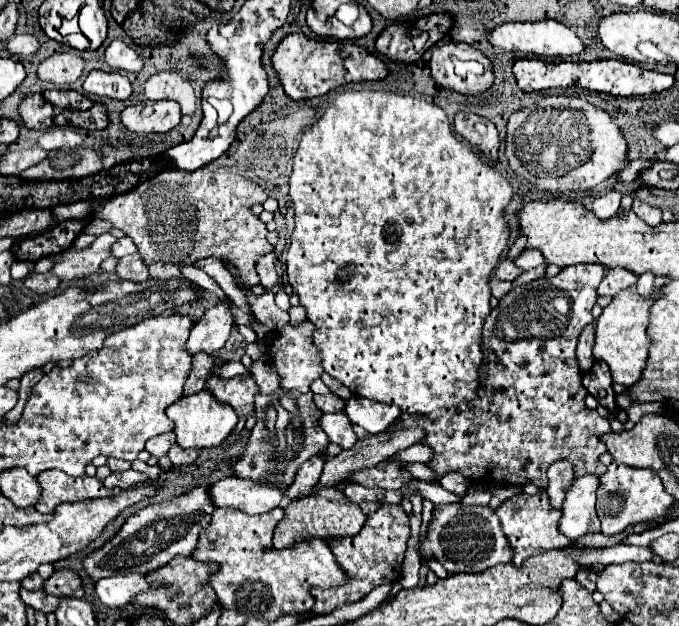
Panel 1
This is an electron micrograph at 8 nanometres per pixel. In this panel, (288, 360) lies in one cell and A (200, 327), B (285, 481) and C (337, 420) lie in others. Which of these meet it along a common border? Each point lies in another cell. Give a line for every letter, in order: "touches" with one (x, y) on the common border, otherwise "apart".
A: apart
B: touches (294, 390)
C: apart

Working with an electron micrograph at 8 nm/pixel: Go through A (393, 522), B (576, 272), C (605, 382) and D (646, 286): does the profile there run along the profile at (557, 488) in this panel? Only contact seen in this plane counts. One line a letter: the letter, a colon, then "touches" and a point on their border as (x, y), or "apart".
A: apart
B: touches (553, 463)
C: apart
D: apart

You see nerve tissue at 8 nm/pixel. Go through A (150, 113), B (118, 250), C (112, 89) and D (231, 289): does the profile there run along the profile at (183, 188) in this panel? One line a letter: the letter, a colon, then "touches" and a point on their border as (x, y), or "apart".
A: apart
B: touches (133, 242)
C: apart
D: touches (214, 257)

